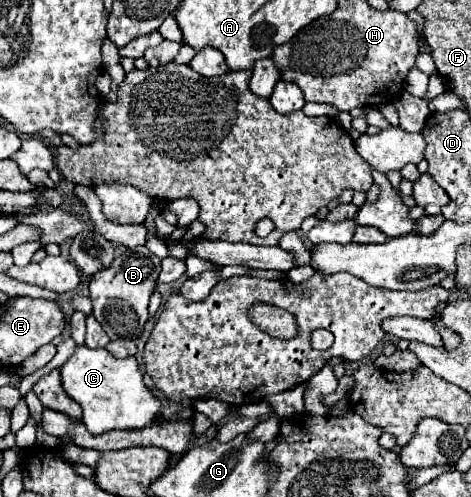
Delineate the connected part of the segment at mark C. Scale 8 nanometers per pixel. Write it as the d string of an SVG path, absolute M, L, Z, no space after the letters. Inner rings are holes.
M81 345L61 367L61 379L67 395L83 407L81 421L91 435L101 435L111 429L131 431L161 421L163 403L145 385L135 357L117 359L107 349L89 349Z

